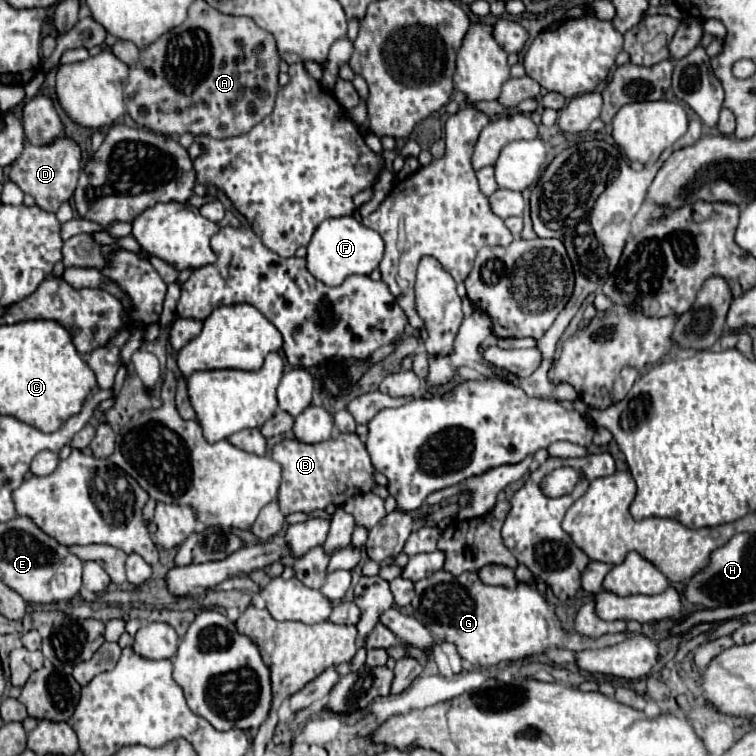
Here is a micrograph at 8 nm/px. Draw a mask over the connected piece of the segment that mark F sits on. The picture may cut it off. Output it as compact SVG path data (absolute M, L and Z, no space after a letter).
M338 217L330 221L322 221L308 245L308 269L310 273L322 281L324 285L340 285L350 275L370 275L384 255L384 241L374 231L364 227L354 217Z

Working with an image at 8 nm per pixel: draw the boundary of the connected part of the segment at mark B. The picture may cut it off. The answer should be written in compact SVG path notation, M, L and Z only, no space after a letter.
M338 433L336 439L328 439L328 441L322 441L322 443L314 443L314 445L308 445L308 443L302 443L294 437L286 437L282 443L274 445L272 447L272 459L280 463L282 467L282 481L280 481L280 491L278 491L278 503L280 503L280 509L284 515L290 515L290 513L310 513L310 511L316 511L316 509L326 509L326 505L344 505L352 495L358 495L358 493L370 493L374 487L376 487L376 481L374 481L374 467L370 465L370 455L366 451L366 445L364 441L360 439L358 433Z

